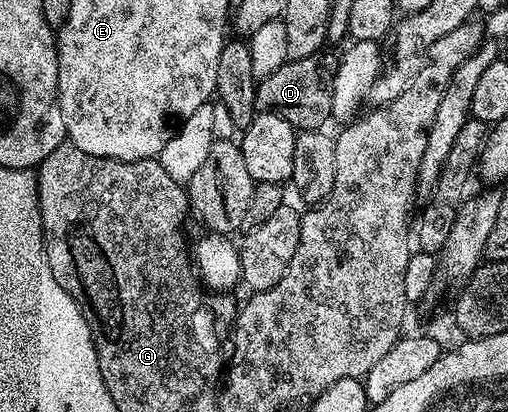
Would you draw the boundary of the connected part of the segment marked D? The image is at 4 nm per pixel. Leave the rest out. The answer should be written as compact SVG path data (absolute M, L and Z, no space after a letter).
M330 49L318 51L312 57L292 59L276 73L257 80L255 108L261 113L276 113L298 131L316 131L332 119L332 87L336 81L339 56Z

